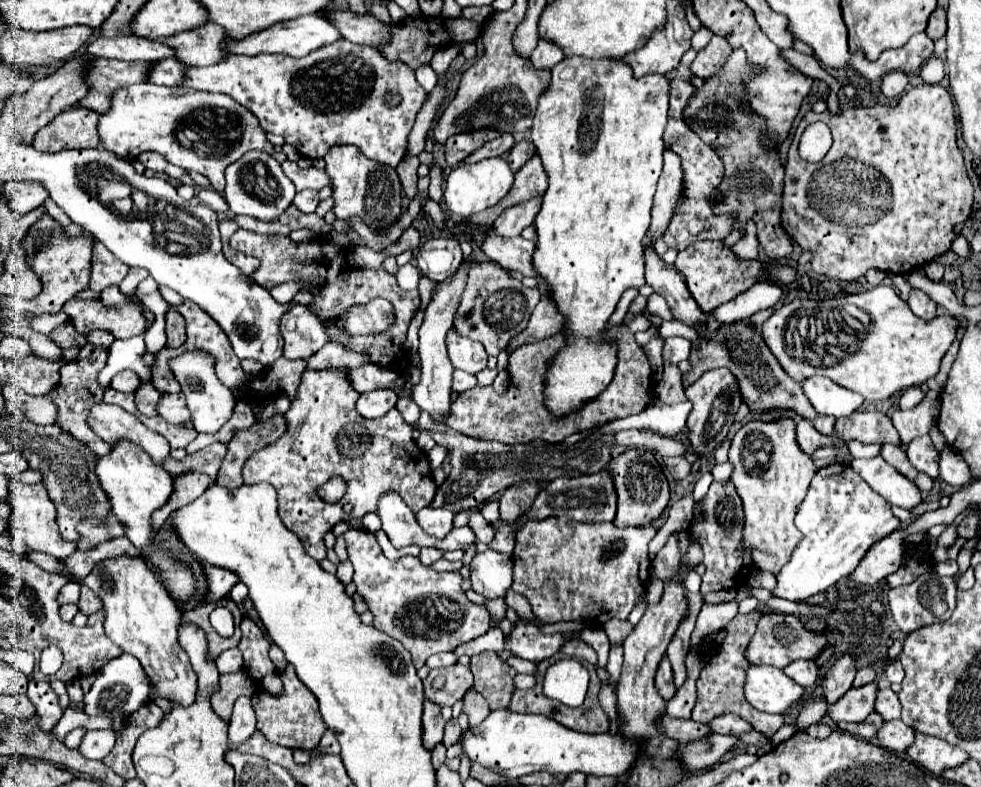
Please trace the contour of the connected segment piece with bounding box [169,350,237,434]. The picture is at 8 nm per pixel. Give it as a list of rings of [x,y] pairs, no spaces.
[[[191,350],[191,352],[185,352],[177,358],[173,358],[169,366],[171,366],[175,378],[181,382],[181,392],[187,398],[187,406],[189,406],[195,430],[205,432],[205,434],[219,432],[219,428],[233,416],[233,408],[235,408],[237,400],[235,400],[233,392],[229,388],[225,388],[213,374],[213,358],[209,358],[209,354],[205,354],[201,350]]]

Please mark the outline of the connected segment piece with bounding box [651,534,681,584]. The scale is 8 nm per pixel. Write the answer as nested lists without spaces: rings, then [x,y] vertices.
[[[675,534],[667,540],[665,548],[659,550],[651,570],[653,570],[653,578],[661,580],[667,584],[667,580],[679,570],[679,562],[681,562],[681,554],[679,554],[679,546],[677,546],[677,538]]]

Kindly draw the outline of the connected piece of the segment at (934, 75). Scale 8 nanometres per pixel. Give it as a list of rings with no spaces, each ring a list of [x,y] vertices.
[[[931,57],[920,70],[920,77],[924,83],[939,83],[945,77],[944,62],[936,57]]]

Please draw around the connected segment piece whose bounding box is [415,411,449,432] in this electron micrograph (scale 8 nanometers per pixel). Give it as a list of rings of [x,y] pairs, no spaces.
[[[422,411],[415,426],[417,426],[417,428],[421,428],[422,431],[445,432],[445,430],[449,430],[449,426],[447,426],[446,423],[438,424],[434,422],[426,411]]]

